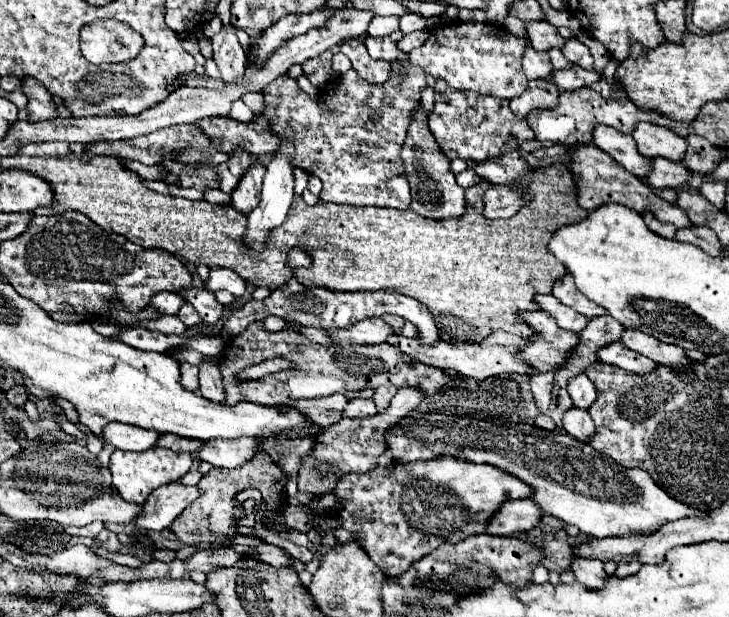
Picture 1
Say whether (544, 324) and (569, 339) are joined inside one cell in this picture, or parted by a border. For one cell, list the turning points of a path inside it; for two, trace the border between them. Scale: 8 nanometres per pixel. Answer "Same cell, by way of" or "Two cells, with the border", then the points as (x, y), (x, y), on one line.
Same cell, by way of (553, 338)

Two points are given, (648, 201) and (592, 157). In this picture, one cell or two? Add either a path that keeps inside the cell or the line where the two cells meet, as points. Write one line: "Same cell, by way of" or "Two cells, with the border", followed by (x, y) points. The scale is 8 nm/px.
Same cell, by way of (645, 194)

